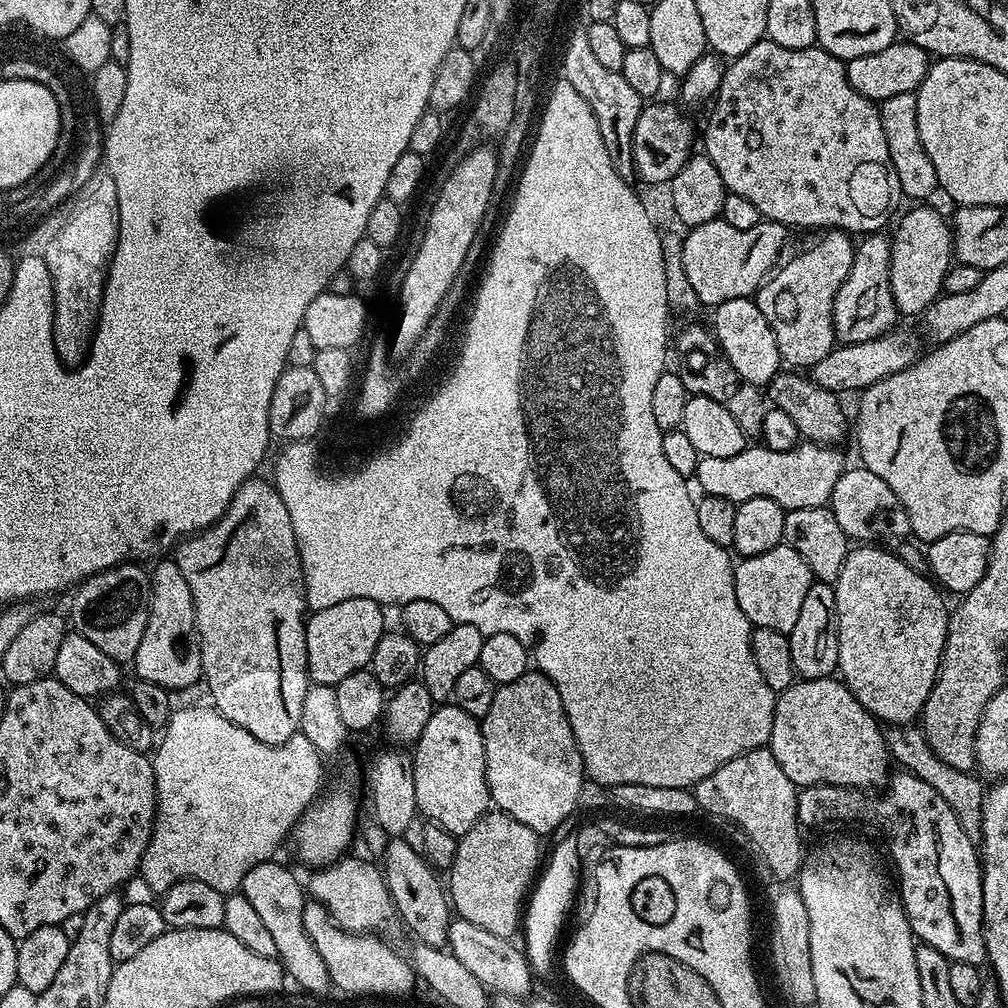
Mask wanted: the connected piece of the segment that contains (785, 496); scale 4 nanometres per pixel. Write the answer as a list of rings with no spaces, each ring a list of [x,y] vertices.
[[[801,442],[796,447],[779,452],[763,446],[745,446],[734,458],[710,458],[701,456],[695,483],[700,483],[700,492],[706,496],[726,498],[737,505],[750,498],[774,498],[778,506],[789,508],[825,507],[832,499],[834,484],[846,470],[841,449],[826,444]]]

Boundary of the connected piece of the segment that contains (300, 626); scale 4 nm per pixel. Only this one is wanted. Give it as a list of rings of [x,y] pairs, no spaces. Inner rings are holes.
[[[260,479],[241,482],[220,521],[179,541],[174,559],[194,598],[200,671],[212,695],[211,707],[230,718],[234,726],[254,734],[258,742],[285,744],[300,732],[302,702],[310,685],[304,633],[304,571],[286,502],[276,493],[275,483]]]

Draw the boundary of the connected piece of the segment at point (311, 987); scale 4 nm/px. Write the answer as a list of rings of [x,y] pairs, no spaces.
[[[273,858],[266,862],[258,862],[242,878],[239,891],[250,898],[250,906],[254,906],[254,911],[260,915],[262,922],[266,925],[266,931],[274,938],[276,956],[281,964],[287,979],[297,984],[297,989],[305,993],[327,993],[330,988],[326,962],[322,962],[322,954],[314,950],[314,942],[306,934],[302,926],[302,910],[306,903],[306,892],[296,881],[296,876],[284,864],[279,864],[279,859]]]

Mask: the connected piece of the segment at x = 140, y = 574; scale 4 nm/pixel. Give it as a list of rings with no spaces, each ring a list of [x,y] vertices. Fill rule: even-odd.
[[[125,562],[115,568],[105,568],[89,576],[75,589],[76,601],[72,604],[70,624],[81,632],[102,654],[117,662],[135,661],[138,642],[148,621],[148,600],[152,597],[152,582],[147,571],[139,563]]]

